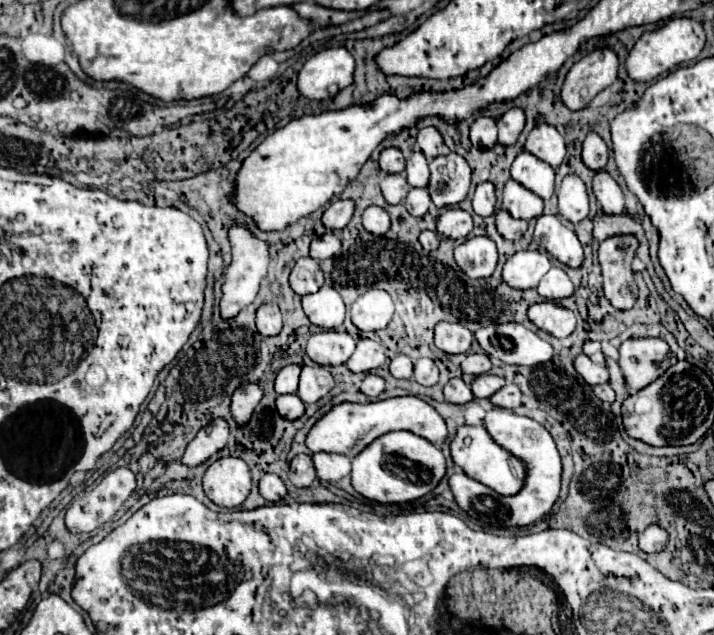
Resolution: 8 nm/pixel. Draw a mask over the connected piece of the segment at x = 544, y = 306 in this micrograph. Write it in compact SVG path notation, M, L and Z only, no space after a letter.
M552 300L532 304L532 308L528 308L528 318L536 328L540 328L556 338L566 338L576 328L574 312Z

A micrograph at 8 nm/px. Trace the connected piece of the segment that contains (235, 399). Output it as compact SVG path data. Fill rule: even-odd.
M248 382L240 388L236 388L234 396L232 396L232 414L236 420L240 420L240 424L244 424L244 420L248 420L248 416L252 416L256 404L262 400L262 388L254 382Z

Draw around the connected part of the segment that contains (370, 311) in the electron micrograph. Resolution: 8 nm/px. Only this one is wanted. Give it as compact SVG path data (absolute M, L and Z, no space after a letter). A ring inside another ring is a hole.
M368 290L350 308L352 322L362 332L386 328L392 314L394 302L386 290Z

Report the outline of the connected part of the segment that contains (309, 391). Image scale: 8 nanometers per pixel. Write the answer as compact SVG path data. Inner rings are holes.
M302 366L300 386L298 386L298 396L302 402L306 404L318 402L332 388L334 388L334 378L324 366L314 366L314 368Z

